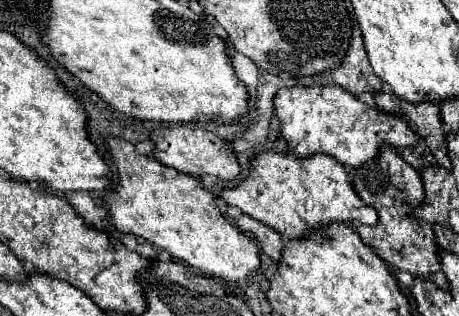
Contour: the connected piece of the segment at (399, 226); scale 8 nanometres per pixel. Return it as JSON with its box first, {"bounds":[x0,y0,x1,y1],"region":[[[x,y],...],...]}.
{"bounds":[353,146,441,278],"region":[[[391,146],[381,152],[381,162],[367,162],[363,170],[353,170],[353,186],[363,202],[371,204],[379,212],[377,226],[355,224],[361,240],[375,248],[375,252],[393,268],[405,270],[415,278],[431,278],[431,266],[441,266],[439,248],[433,226],[417,218],[417,210],[425,200],[421,174],[409,166]]]}

